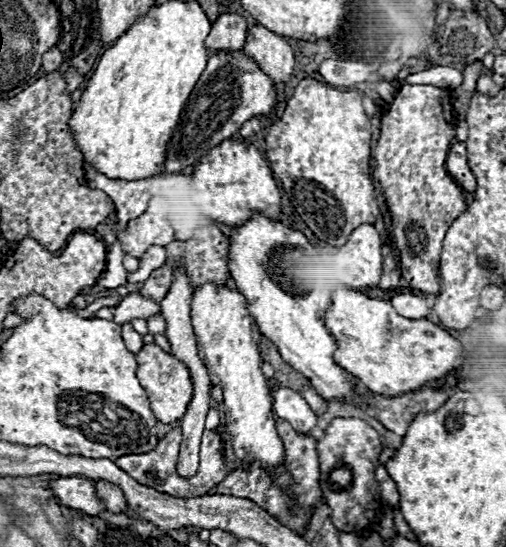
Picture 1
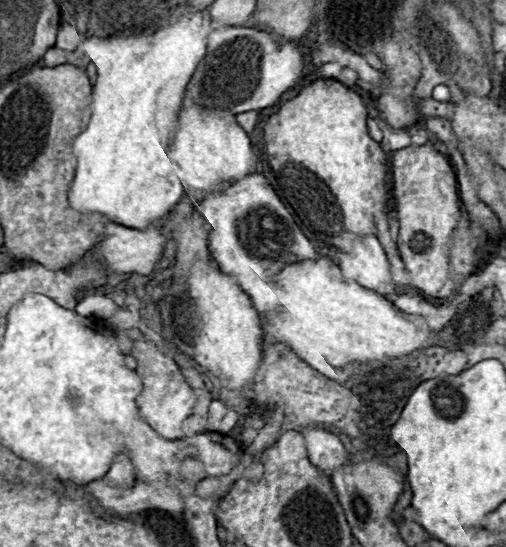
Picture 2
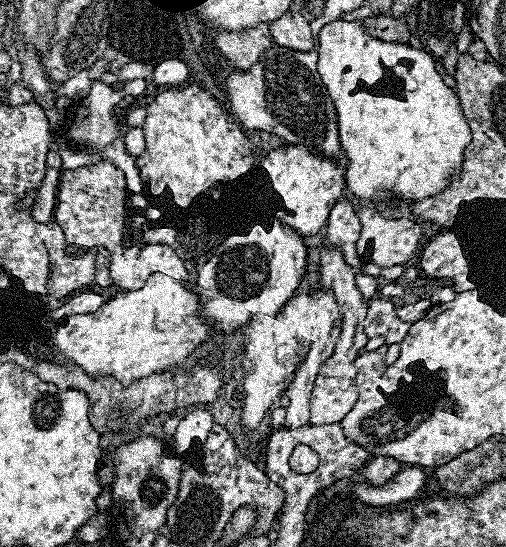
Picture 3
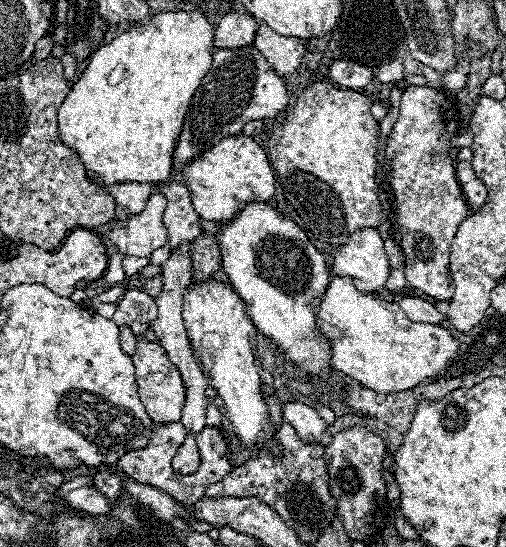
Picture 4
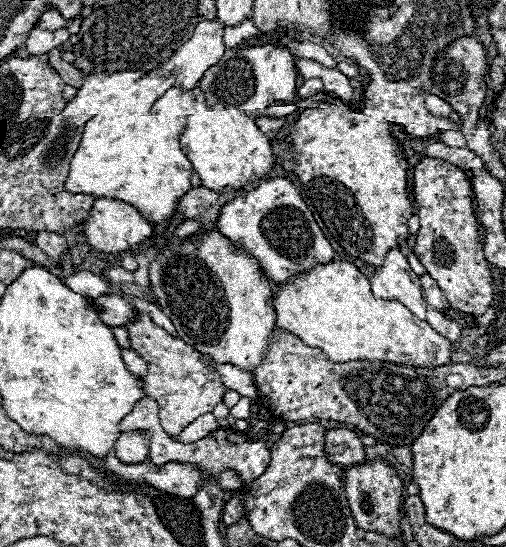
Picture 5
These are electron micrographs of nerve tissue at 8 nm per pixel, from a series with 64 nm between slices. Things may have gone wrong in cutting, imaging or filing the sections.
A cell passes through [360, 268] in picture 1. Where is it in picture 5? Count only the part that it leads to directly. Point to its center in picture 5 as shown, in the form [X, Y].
[397, 281]

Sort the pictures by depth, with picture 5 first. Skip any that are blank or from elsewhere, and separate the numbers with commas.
5, 2, 3, 4, 1

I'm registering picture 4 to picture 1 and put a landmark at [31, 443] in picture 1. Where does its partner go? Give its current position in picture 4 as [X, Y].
[27, 444]

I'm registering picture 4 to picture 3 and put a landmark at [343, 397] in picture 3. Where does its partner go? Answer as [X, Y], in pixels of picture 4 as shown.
[148, 393]

